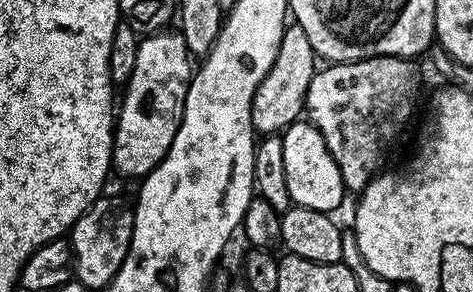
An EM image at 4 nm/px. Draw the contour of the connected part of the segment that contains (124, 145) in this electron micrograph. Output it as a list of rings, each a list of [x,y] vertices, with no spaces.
[[[163,28],[156,33],[150,33],[147,36],[140,38],[140,47],[138,48],[138,57],[134,60],[134,72],[130,72],[126,85],[123,87],[124,99],[119,99],[118,113],[114,118],[114,145],[112,147],[112,164],[115,173],[122,174],[125,179],[143,179],[145,174],[149,174],[152,169],[159,164],[166,156],[166,152],[170,152],[170,144],[174,144],[174,136],[178,136],[178,124],[182,124],[182,112],[186,104],[186,92],[188,86],[192,82],[192,75],[194,73],[194,62],[186,48],[186,40],[175,29]]]

